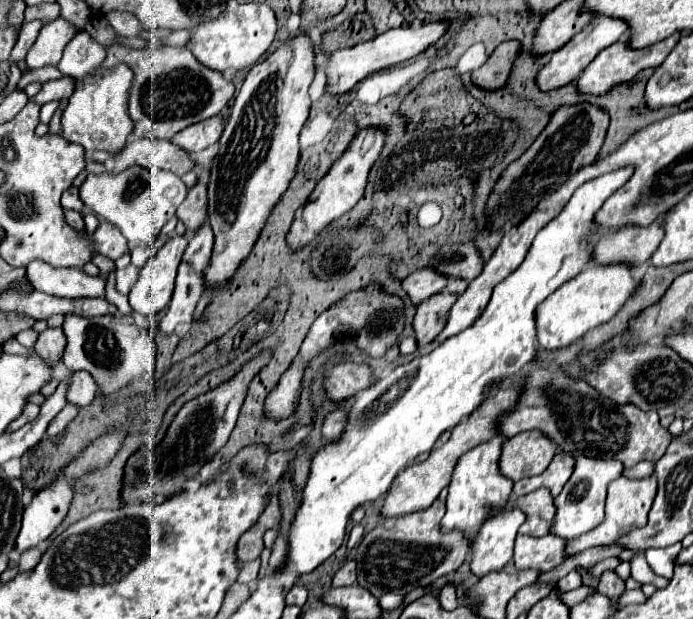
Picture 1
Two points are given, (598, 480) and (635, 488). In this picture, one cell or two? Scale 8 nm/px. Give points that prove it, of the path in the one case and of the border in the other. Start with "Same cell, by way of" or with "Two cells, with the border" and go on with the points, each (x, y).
Two cells, with the border (568, 540), (584, 535), (587, 531), (591, 531), (591, 529), (594, 529), (605, 520), (608, 486), (613, 481), (624, 476)

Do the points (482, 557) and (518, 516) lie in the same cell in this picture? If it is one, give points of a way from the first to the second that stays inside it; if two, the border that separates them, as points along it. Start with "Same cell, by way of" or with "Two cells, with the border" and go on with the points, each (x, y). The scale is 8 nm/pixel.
Same cell, by way of (495, 536)

